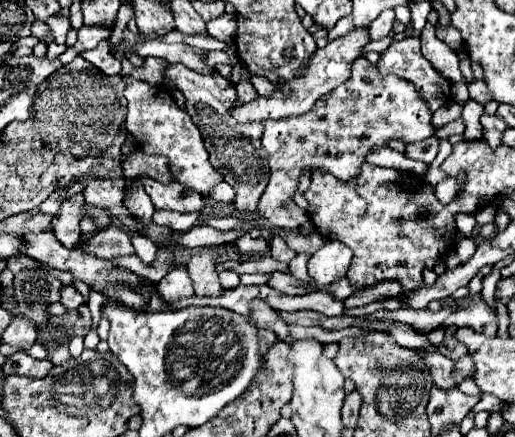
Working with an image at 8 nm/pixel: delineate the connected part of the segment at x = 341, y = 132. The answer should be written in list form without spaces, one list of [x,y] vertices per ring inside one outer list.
[[[363,56],[353,62],[351,78],[321,96],[307,114],[263,124],[265,132],[261,142],[269,154],[271,178],[257,212],[271,226],[285,230],[297,230],[307,222],[307,214],[293,202],[293,194],[305,168],[323,170],[341,182],[349,182],[357,178],[373,148],[385,146],[389,140],[413,144],[435,132],[431,126],[431,112],[417,96],[415,86],[399,76],[383,76],[377,72],[377,66]]]

